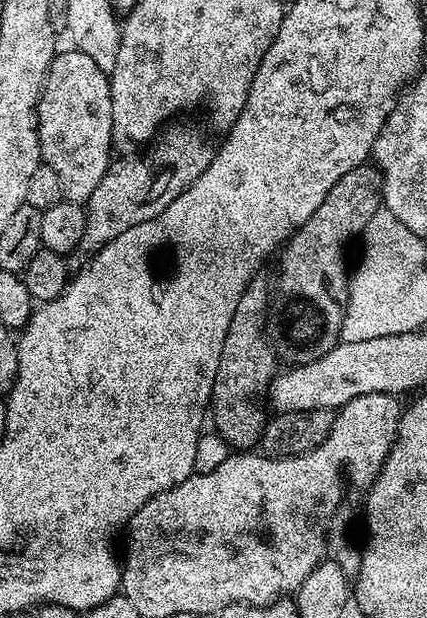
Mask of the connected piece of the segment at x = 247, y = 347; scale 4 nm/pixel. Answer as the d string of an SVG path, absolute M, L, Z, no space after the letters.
M254 276L252 279L248 281L248 287L244 289L242 292L242 296L238 300L238 308L234 308L234 320L230 320L230 328L226 332L226 340L222 344L222 356L218 360L218 372L216 373L216 379L214 380L214 388L212 389L212 400L210 403L210 422L212 425L212 422L214 425L215 433L220 434L222 440L228 442L229 447L233 451L236 452L248 452L251 451L253 448L259 447L261 445L263 436L264 436L264 428L266 425L266 413L264 414L264 410L262 407L259 406L258 403L255 402L254 399L252 399L252 394L260 394L269 389L272 384L272 379L276 377L278 373L278 359L276 356L276 351L274 349L273 343L270 341L268 342L268 338L266 335L264 335L264 322L266 326L266 319L269 317L270 314L270 286L268 283L268 286L266 283L263 282L262 279L260 279L260 276Z

